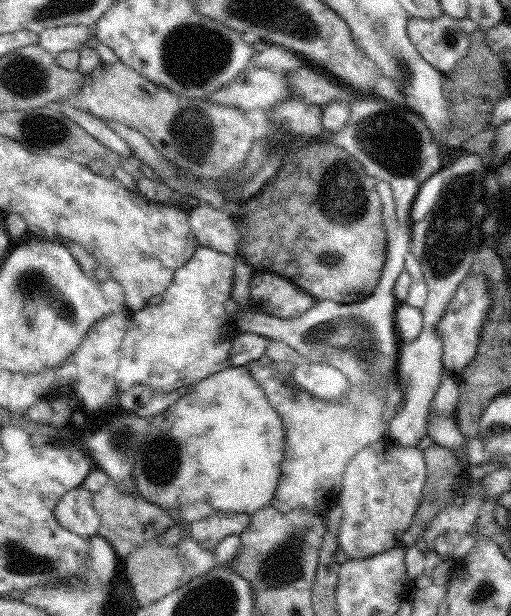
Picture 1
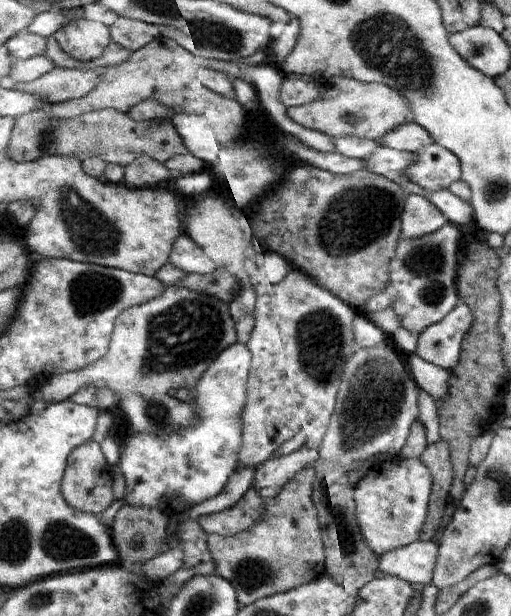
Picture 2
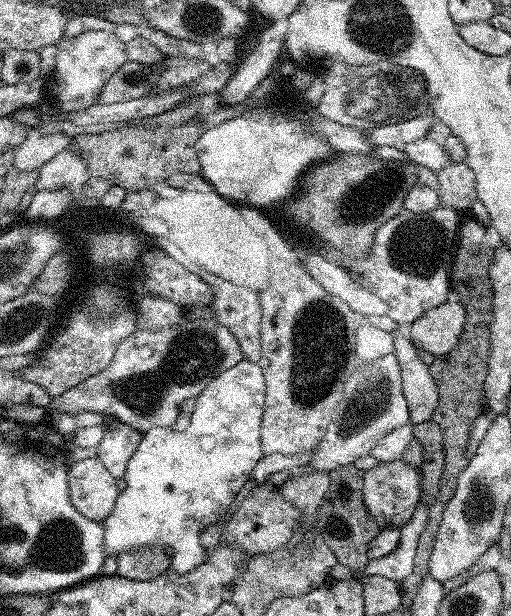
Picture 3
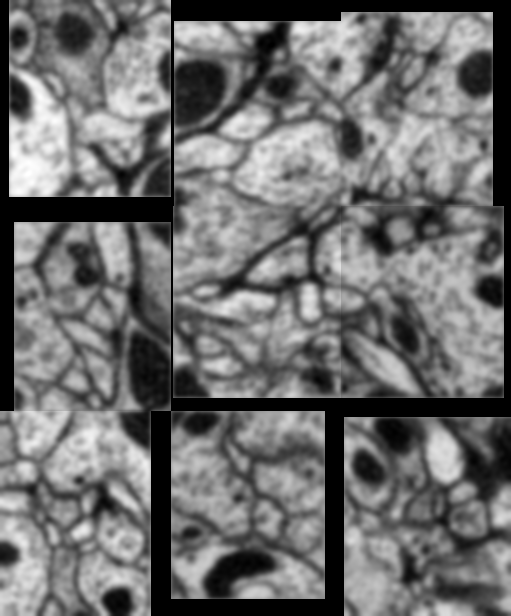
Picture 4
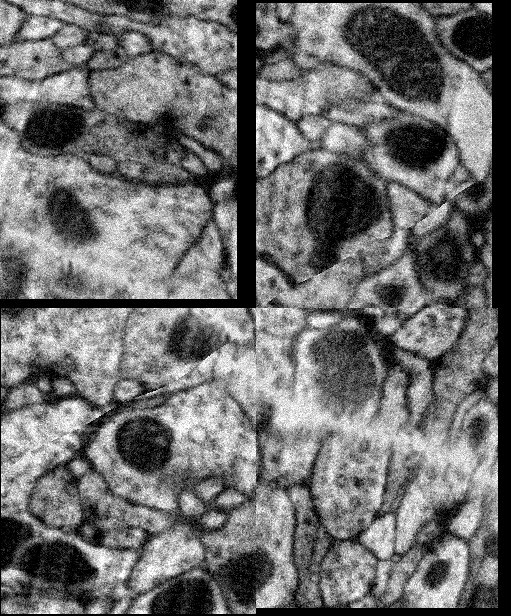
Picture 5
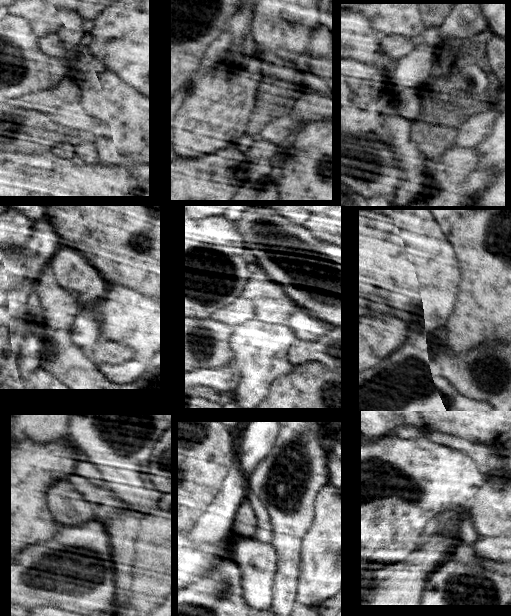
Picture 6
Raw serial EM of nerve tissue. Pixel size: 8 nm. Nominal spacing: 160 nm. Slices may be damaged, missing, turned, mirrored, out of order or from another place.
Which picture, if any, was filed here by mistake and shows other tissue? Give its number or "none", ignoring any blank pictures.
none

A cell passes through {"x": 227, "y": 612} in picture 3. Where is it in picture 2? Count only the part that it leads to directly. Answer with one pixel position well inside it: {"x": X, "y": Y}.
{"x": 205, "y": 606}

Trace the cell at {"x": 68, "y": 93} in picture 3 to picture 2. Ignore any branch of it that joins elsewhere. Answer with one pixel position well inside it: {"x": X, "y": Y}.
{"x": 84, "y": 40}

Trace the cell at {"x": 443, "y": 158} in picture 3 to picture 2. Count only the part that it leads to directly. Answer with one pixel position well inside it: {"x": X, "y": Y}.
{"x": 381, "y": 160}

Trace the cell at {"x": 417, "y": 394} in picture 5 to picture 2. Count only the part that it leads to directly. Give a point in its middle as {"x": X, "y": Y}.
{"x": 432, "y": 379}

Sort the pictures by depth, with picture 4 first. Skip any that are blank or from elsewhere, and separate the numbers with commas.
4, 6, 1, 5, 2, 3

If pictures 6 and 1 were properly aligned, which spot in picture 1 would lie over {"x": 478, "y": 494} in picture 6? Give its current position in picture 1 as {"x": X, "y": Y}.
{"x": 124, "y": 325}

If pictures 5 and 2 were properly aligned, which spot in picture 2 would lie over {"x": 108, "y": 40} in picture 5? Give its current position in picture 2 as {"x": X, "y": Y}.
{"x": 91, "y": 37}

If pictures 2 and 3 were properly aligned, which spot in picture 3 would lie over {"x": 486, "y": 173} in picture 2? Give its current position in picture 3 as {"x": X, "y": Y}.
{"x": 482, "y": 158}

